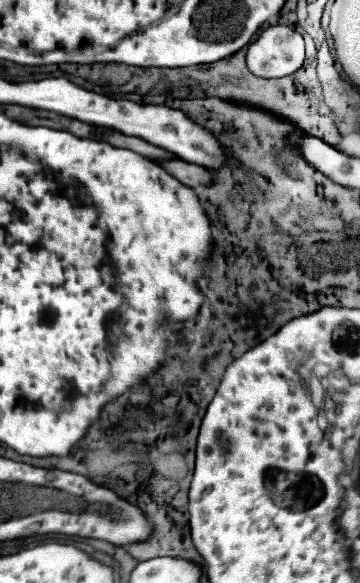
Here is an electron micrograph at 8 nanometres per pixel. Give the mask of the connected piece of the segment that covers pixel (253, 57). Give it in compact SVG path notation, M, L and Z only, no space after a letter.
M269 26L249 44L247 66L261 78L283 78L303 66L303 36L289 26Z

